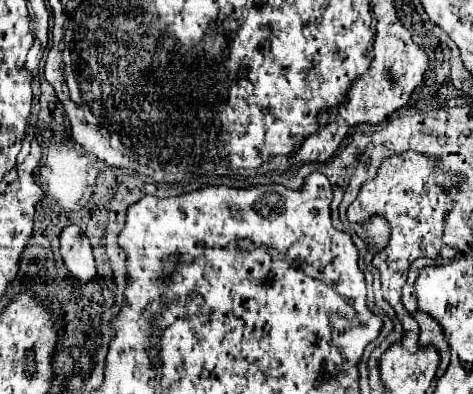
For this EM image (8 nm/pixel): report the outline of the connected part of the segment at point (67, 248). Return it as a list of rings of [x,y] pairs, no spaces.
[[[69,225],[61,233],[61,257],[71,275],[83,283],[97,275],[91,243],[79,225]]]

